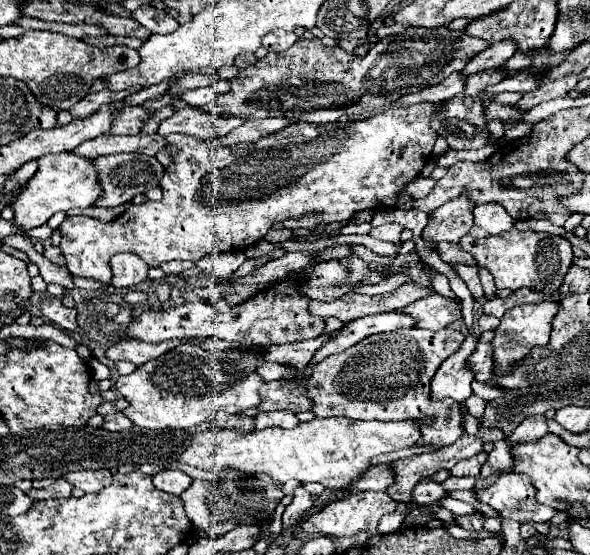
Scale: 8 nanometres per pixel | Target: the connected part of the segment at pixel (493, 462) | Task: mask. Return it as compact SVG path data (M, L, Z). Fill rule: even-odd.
M505 440L495 442L493 450L487 454L487 462L481 468L481 476L489 476L491 472L497 472L497 470L507 470L511 466L511 462L513 462L511 450L509 450L507 442Z

